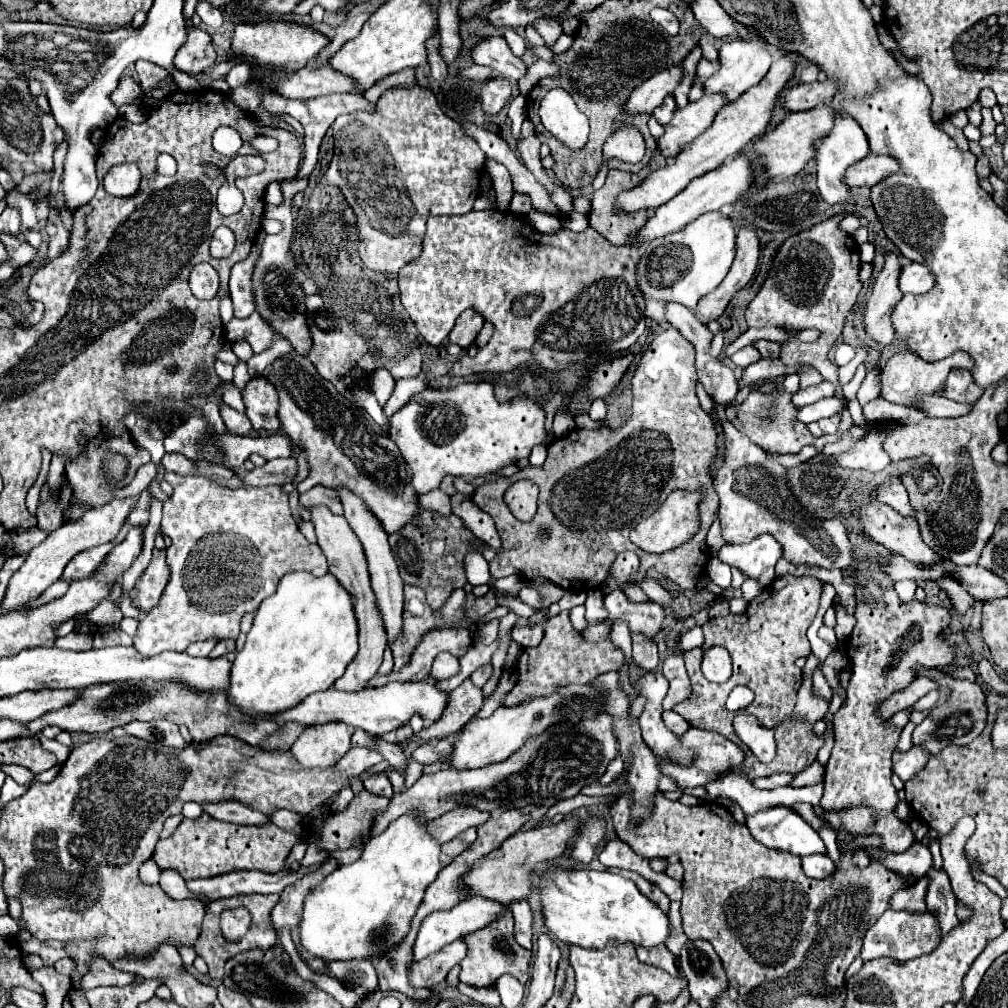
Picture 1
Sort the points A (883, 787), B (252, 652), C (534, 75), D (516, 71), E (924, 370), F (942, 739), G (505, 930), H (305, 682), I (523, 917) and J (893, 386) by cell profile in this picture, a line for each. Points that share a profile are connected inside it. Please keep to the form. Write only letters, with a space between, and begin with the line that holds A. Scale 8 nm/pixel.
A
B H
C
D
E J
F
G
I

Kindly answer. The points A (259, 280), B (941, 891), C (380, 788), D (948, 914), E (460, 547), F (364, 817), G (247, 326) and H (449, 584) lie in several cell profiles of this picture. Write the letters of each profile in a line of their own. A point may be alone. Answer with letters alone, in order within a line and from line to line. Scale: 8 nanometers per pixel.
A
B D
C
E H
F
G

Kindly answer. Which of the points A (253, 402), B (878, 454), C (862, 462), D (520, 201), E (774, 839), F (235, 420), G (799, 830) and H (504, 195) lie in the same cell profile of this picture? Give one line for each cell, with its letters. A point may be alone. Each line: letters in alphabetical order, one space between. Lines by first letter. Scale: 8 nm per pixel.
A
B C
D
E G
F
H

